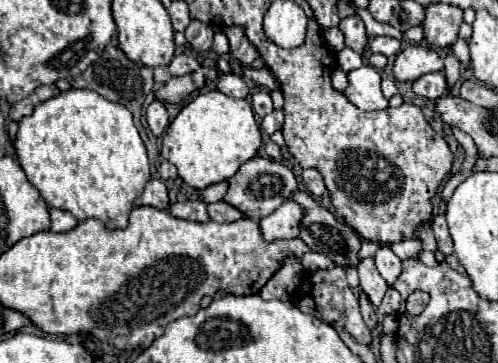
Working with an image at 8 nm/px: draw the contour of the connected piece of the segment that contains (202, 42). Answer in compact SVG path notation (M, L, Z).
M193 19L191 25L185 29L185 37L187 37L187 43L189 43L197 53L205 53L205 51L211 49L213 29L211 29L207 23Z

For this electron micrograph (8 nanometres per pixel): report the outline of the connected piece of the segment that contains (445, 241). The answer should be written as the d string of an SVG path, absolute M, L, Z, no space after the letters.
M437 215L433 219L433 233L435 233L435 239L437 239L439 251L443 255L451 255L453 253L453 239L451 239L451 233L449 233L449 227L447 227L447 221L445 221L445 215Z

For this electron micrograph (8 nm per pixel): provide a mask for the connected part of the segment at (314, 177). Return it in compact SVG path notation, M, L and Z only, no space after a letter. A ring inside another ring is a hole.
M305 169L303 171L303 185L313 197L321 197L323 191L325 191L323 177L321 177L321 173L317 169Z

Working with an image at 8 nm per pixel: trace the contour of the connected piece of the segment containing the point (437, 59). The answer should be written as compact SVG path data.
M409 45L397 53L393 73L399 81L415 81L417 77L443 69L443 57L425 45Z

